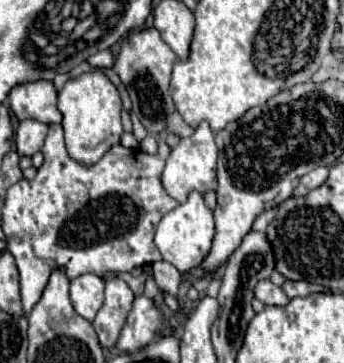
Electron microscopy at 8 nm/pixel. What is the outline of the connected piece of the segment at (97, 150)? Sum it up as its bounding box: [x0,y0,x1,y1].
[58,71,122,165]

